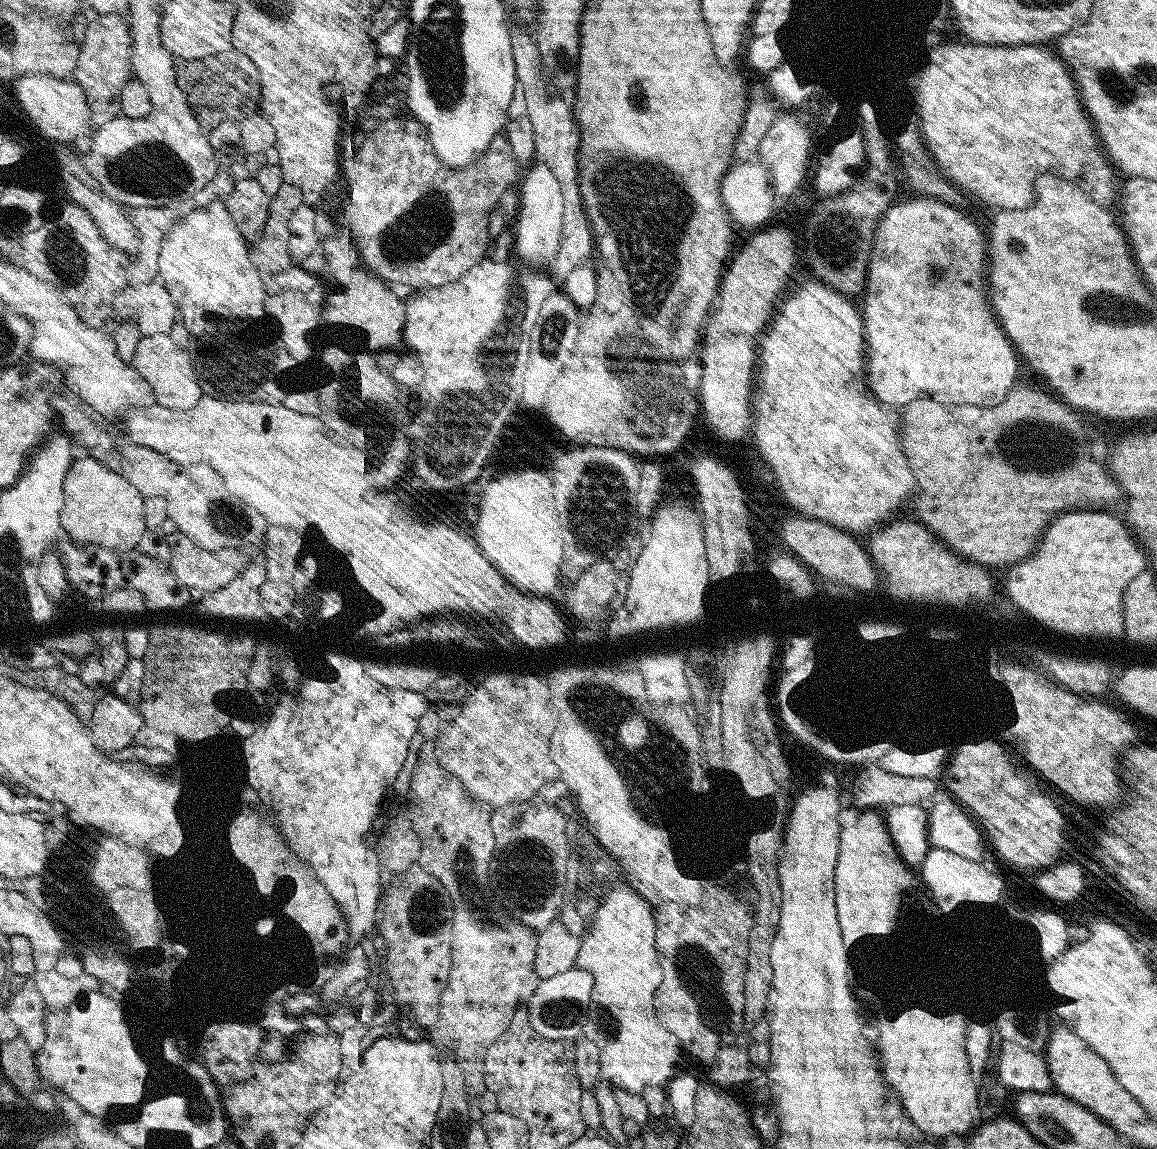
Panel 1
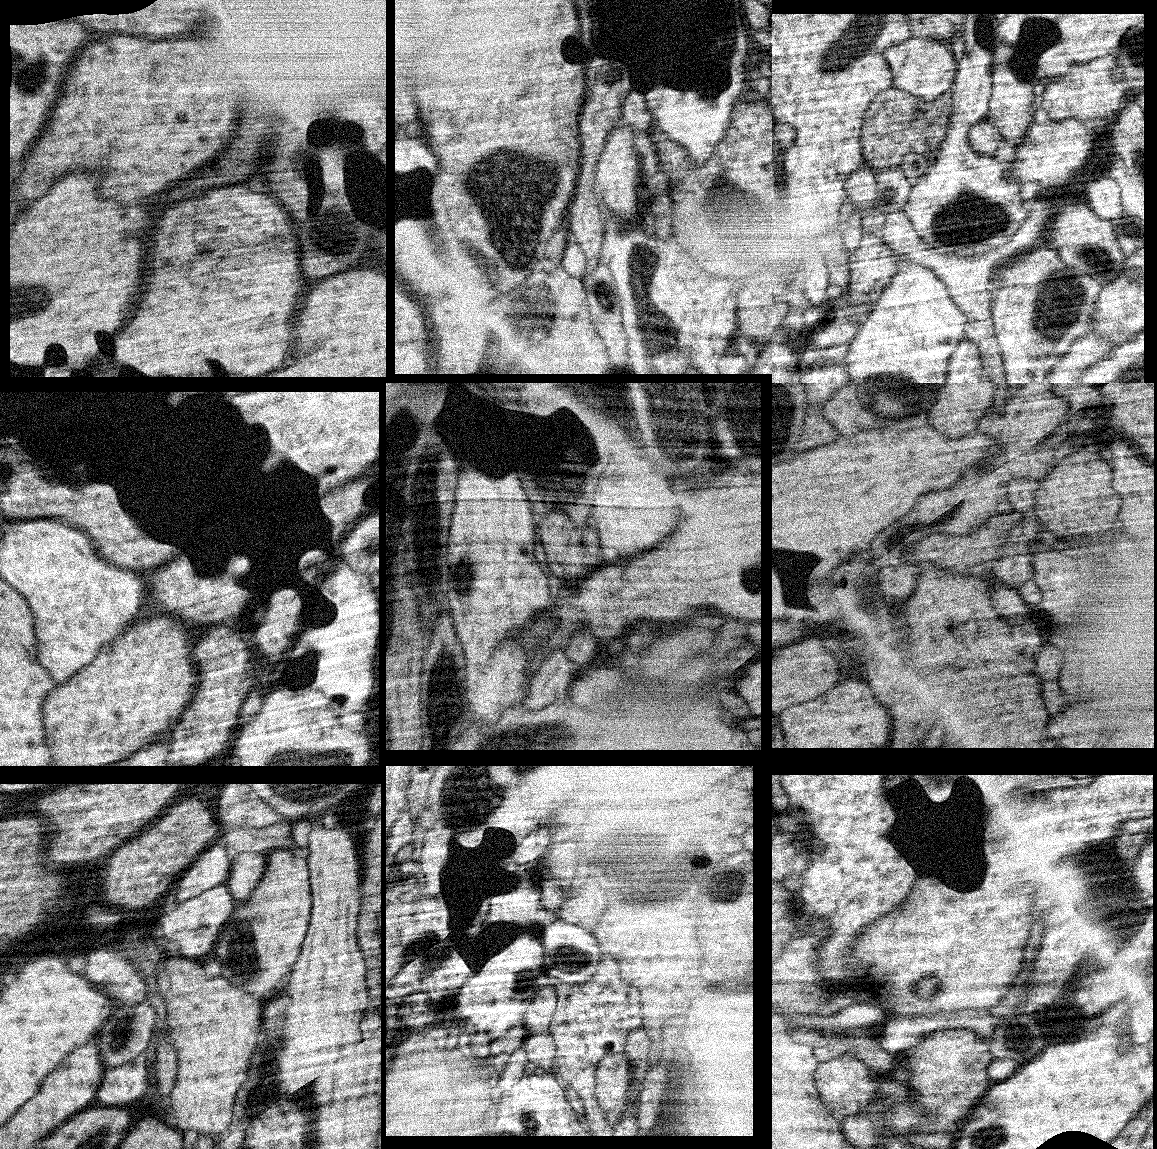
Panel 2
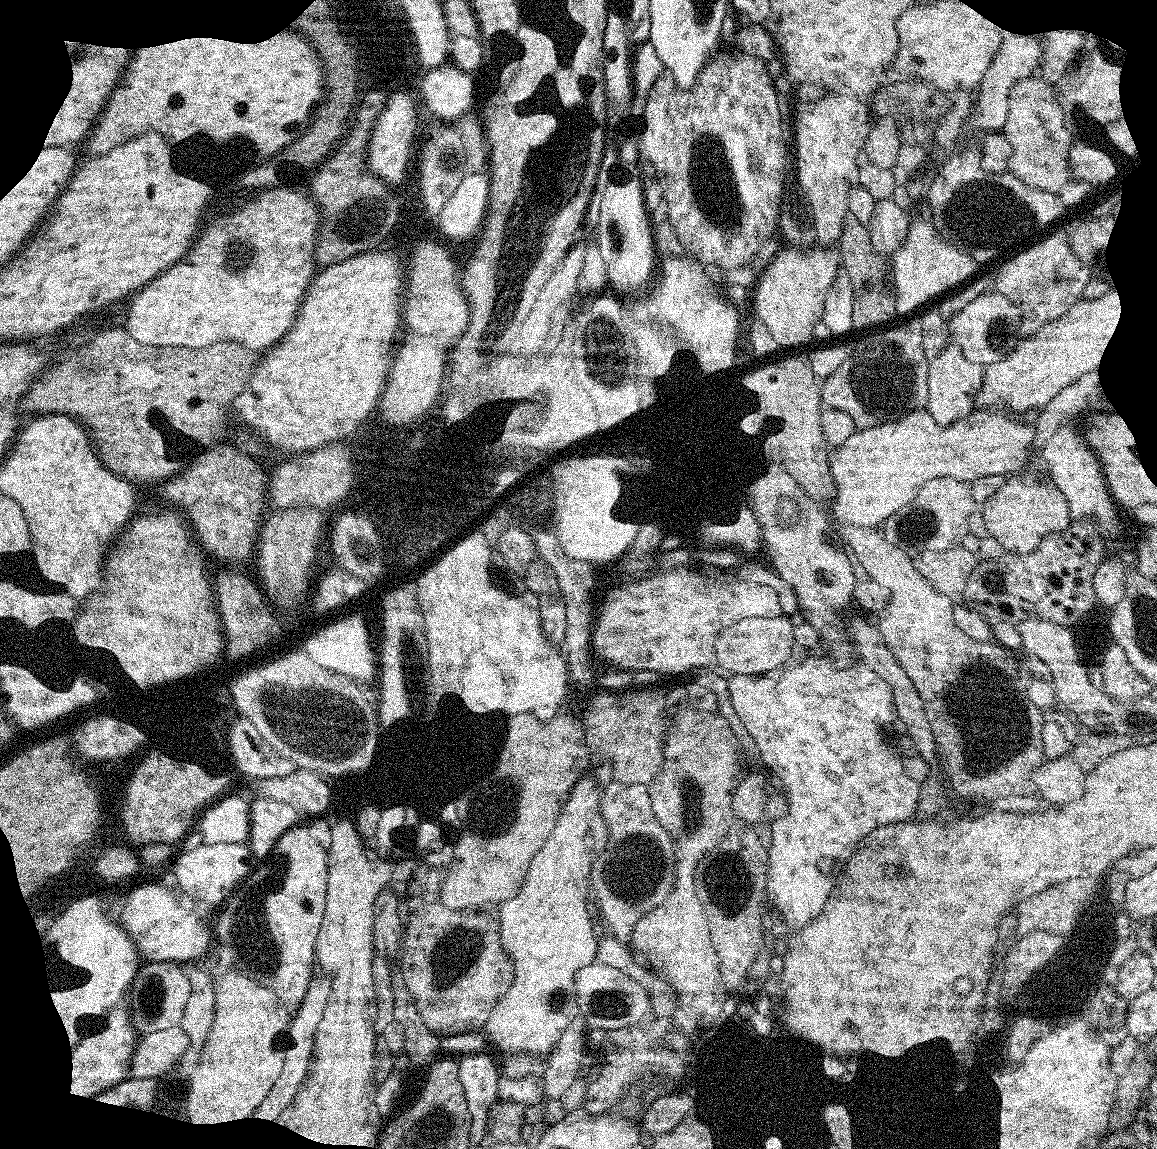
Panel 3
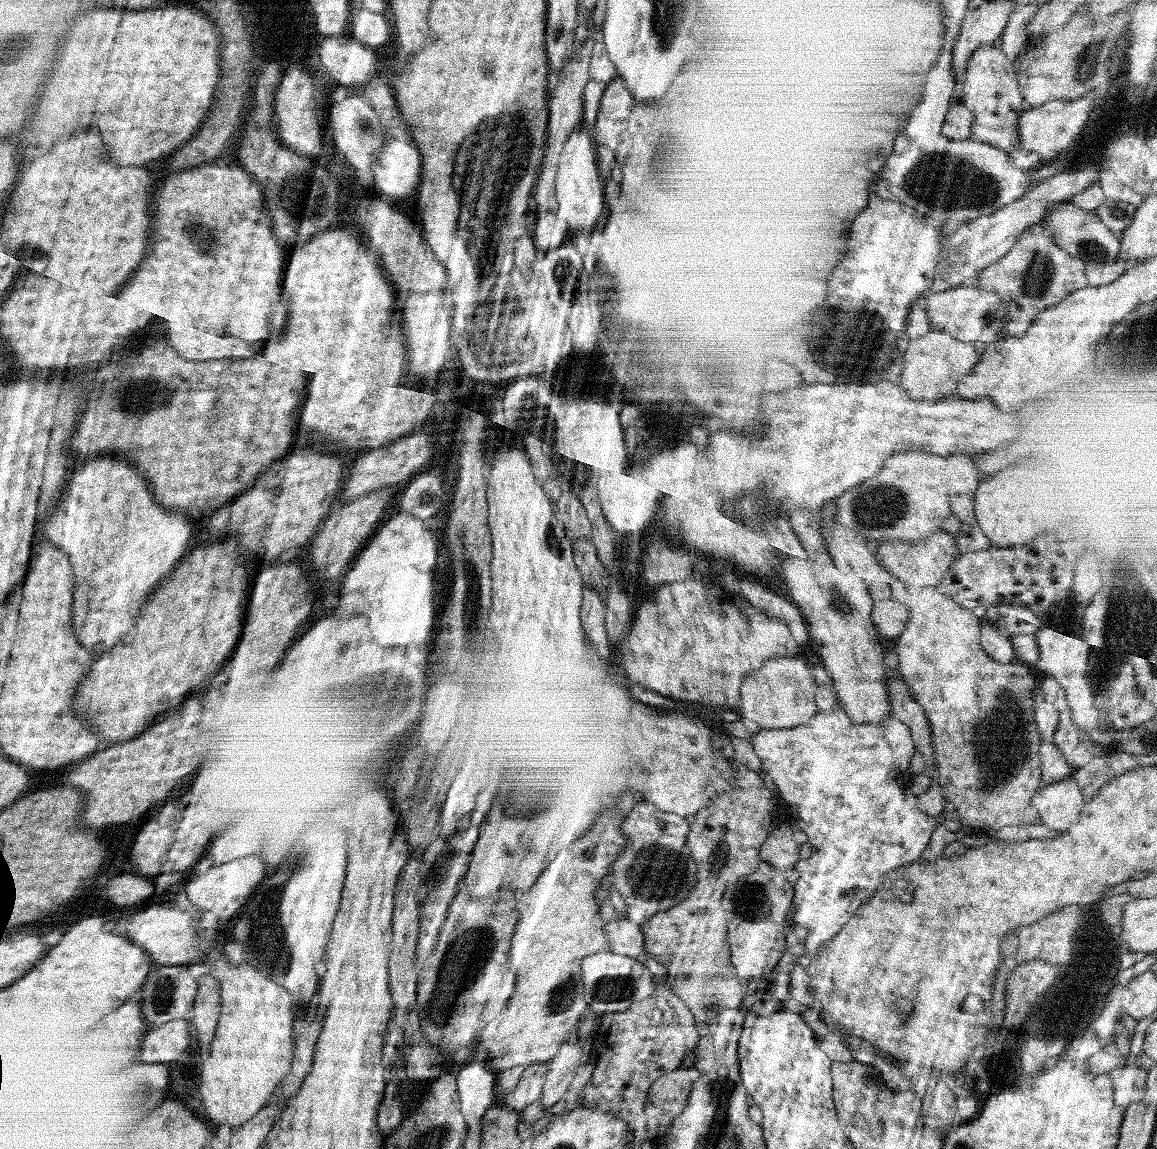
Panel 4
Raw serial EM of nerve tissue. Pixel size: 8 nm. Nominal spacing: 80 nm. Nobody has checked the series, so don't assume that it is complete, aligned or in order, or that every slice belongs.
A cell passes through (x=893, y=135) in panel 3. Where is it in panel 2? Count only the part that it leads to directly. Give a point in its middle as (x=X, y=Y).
(x=862, y=186)

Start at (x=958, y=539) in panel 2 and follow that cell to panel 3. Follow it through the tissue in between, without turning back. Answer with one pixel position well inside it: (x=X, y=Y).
(x=945, y=570)

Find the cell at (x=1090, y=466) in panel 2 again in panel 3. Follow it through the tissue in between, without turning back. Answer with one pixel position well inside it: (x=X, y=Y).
(x=1032, y=505)

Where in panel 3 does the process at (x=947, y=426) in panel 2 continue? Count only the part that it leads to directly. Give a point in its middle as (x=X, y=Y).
(x=954, y=383)

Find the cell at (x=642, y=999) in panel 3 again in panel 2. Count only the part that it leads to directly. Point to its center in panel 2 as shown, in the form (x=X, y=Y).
(x=573, y=955)

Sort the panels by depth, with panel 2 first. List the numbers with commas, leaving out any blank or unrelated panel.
2, 1, 4, 3

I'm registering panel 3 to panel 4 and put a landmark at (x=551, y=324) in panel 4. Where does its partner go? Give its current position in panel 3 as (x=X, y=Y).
(x=574, y=394)

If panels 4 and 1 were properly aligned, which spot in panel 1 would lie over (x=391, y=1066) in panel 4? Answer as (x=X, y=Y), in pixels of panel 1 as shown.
(x=763, y=1067)

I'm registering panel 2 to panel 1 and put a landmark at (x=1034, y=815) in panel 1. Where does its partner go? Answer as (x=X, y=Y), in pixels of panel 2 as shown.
(x=139, y=863)

